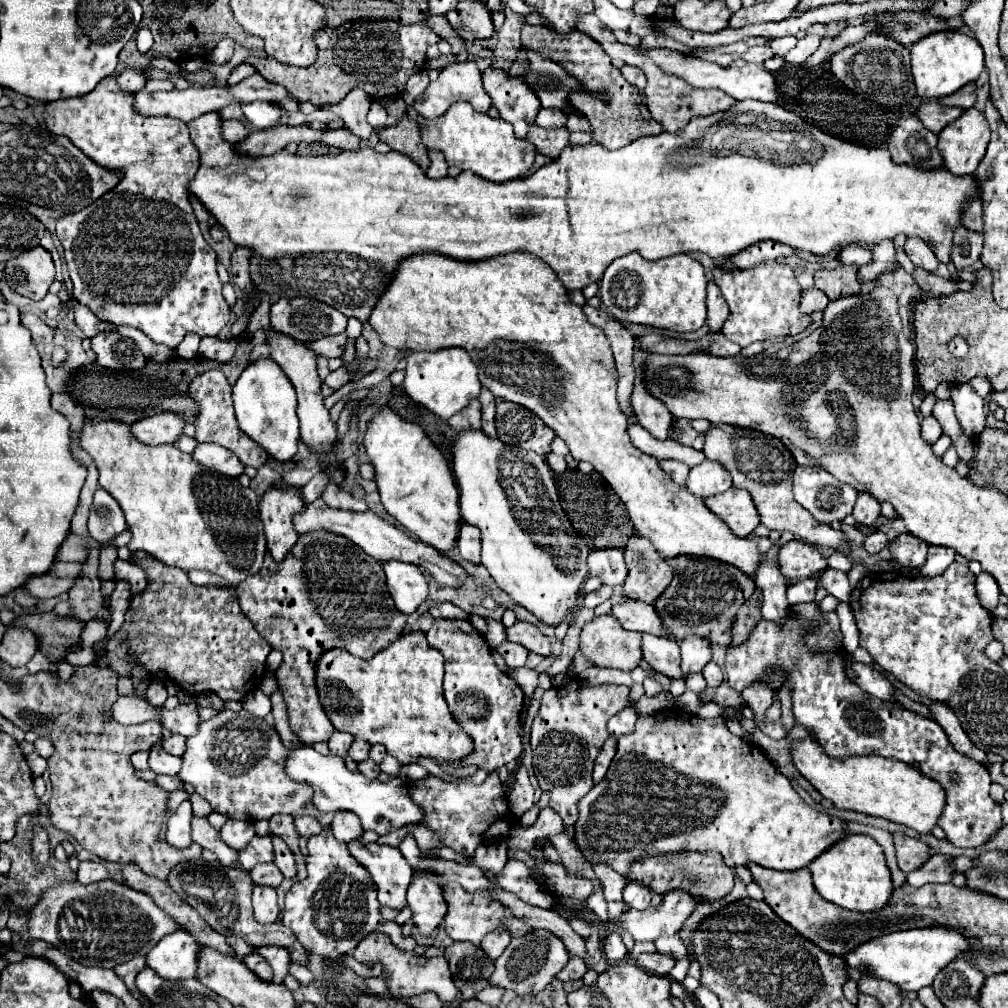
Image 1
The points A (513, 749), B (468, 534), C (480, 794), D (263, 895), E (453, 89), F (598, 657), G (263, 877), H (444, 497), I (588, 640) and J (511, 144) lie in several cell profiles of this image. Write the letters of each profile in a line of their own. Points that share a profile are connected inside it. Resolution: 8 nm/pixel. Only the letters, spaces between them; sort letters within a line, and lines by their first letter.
A
B
C
D
E
F I
G
H
J

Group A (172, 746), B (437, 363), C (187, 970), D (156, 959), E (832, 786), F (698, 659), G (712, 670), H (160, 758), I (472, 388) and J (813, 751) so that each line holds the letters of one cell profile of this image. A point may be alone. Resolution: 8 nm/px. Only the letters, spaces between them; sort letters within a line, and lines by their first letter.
A
B I
C D
E J
F
G
H

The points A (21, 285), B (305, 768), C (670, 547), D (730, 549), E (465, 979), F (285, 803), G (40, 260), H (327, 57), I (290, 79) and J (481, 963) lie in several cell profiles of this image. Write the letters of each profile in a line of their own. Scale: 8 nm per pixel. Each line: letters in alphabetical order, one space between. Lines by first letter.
A G
B
C D
E J
F
H I

